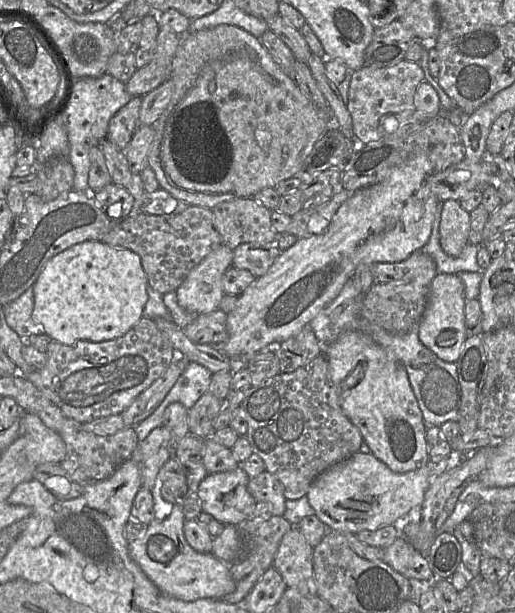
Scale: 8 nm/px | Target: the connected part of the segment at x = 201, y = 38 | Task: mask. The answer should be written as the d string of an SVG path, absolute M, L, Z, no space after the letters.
M229 24L180 35L180 43L171 63L169 79L173 82L173 94L158 120L153 124L154 138L148 154L148 166L154 171L160 188L189 205L214 208L217 204L238 198L252 197L267 187L275 187L279 182L296 176L314 144L329 128L329 123L319 116L317 109L302 93L295 81L273 60L260 38L246 30Z

